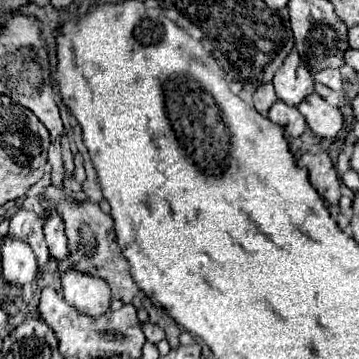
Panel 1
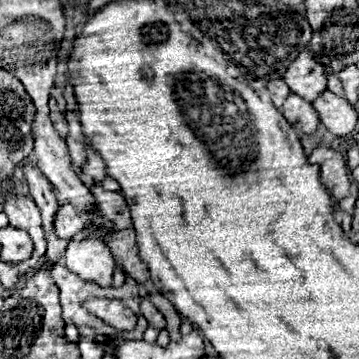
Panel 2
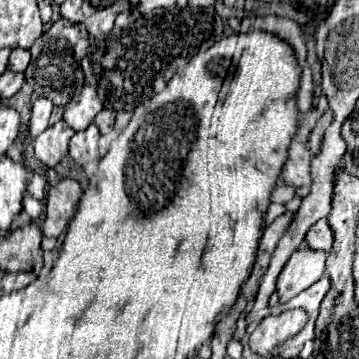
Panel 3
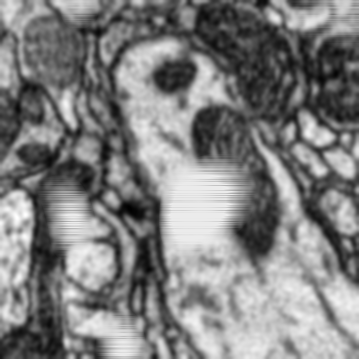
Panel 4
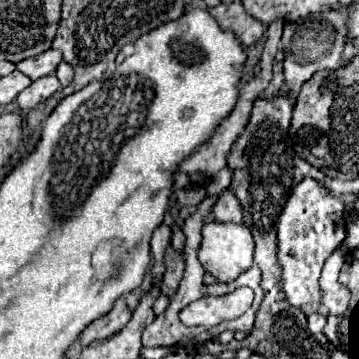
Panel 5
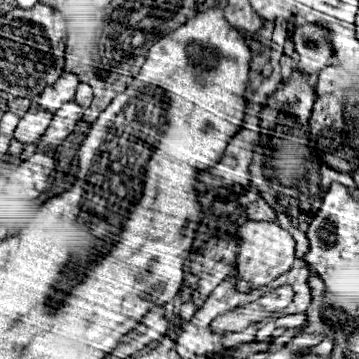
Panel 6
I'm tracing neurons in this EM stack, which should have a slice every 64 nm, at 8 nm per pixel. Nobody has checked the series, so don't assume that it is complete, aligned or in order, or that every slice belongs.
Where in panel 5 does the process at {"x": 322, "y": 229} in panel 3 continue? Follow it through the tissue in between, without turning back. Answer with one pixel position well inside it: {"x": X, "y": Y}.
{"x": 226, "y": 210}

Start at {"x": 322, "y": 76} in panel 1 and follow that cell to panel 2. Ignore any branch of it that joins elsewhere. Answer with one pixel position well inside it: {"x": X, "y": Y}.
{"x": 351, "y": 78}

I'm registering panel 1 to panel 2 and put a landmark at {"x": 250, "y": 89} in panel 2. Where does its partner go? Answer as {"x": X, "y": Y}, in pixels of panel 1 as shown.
{"x": 236, "y": 101}

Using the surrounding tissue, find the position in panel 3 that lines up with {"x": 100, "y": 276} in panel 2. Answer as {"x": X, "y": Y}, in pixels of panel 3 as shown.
{"x": 287, "y": 295}

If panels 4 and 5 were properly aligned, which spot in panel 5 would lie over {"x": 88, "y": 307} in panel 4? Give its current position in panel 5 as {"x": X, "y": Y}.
{"x": 225, "y": 292}

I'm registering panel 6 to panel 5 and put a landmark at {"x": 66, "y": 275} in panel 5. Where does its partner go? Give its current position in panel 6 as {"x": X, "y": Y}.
{"x": 105, "y": 291}

